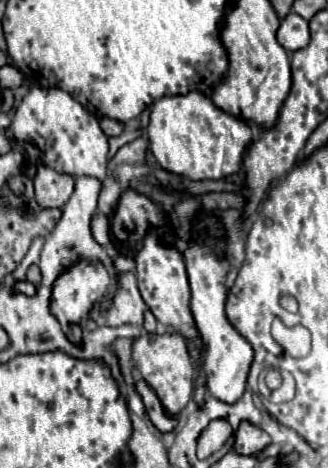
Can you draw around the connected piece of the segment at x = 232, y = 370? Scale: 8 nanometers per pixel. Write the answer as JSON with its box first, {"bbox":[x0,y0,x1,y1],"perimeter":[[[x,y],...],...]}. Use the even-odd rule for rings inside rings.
{"bbox":[183,243,253,403],"perimeter":[[[189,243],[183,257],[187,265],[189,285],[191,285],[191,313],[195,319],[195,325],[201,335],[201,349],[203,349],[203,371],[207,377],[207,389],[211,395],[223,403],[235,403],[243,391],[247,373],[253,361],[253,349],[247,343],[247,339],[235,331],[235,327],[227,321],[225,315],[225,299],[227,299],[227,273],[229,273],[229,259],[219,257],[213,251],[215,245],[211,243]]]}

